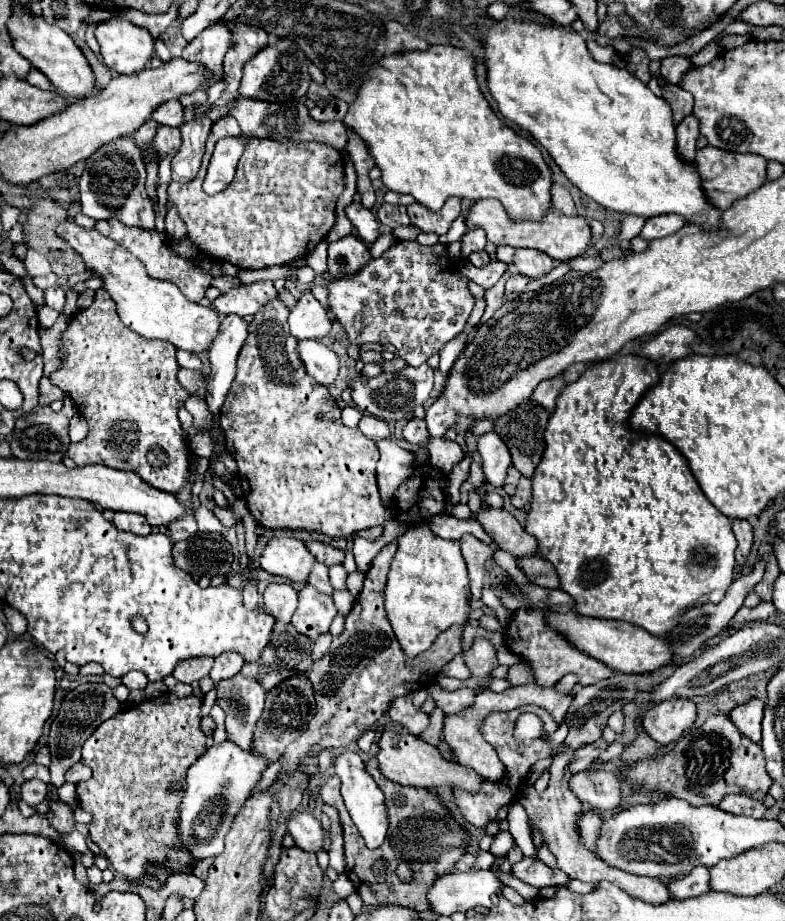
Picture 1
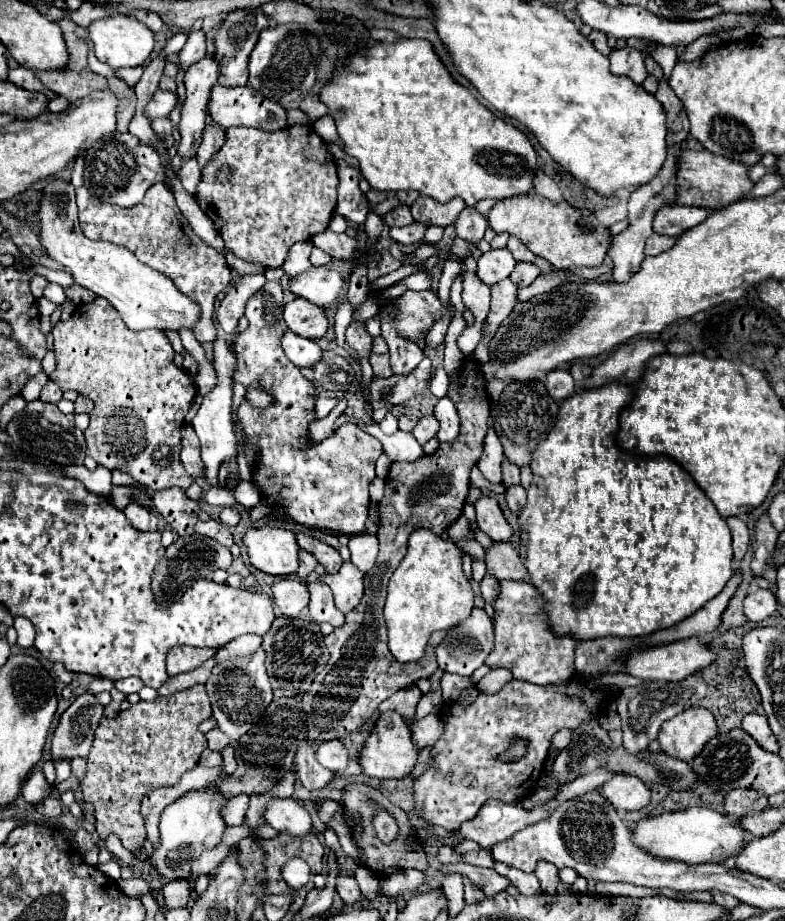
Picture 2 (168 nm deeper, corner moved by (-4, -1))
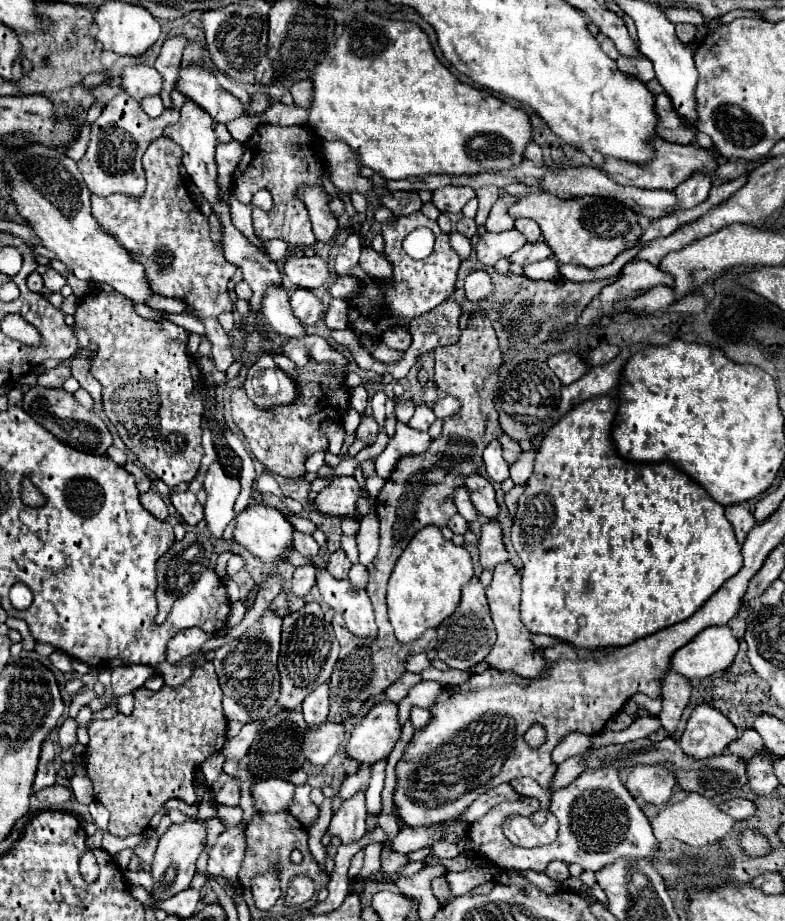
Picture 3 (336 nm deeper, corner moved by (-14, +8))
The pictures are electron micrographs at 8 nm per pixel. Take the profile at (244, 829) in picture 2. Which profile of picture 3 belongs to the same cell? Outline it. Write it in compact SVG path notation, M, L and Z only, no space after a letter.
M220 806L218 808L218 816L222 818L222 822L226 824L226 828L232 828L232 826L238 826L242 822L242 810L236 806Z

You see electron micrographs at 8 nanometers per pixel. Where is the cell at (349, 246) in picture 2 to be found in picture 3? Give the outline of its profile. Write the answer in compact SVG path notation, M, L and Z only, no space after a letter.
M308 186L308 188L300 188L300 200L304 200L304 206L308 208L310 220L314 224L316 240L330 242L338 228L338 220L332 216L328 208L330 194L322 186Z

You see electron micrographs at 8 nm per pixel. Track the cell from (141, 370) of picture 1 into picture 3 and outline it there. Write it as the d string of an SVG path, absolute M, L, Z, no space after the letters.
M90 292L86 294L74 314L76 328L88 332L90 340L98 344L98 356L92 362L92 374L102 384L102 402L108 420L118 430L122 442L136 454L136 458L152 470L170 488L180 482L190 482L196 478L200 460L204 456L202 448L202 412L204 412L204 376L196 360L188 354L188 332L168 320L146 320L138 316L128 302L118 292Z

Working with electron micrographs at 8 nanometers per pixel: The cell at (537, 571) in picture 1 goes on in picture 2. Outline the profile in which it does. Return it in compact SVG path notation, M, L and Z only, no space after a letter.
M496 543L486 549L486 567L486 573L494 573L500 579L528 581L522 557L518 557L518 549L512 543Z

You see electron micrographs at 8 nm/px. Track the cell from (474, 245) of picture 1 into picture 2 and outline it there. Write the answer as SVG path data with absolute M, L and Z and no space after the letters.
M466 207L458 219L456 219L456 233L460 239L468 241L468 243L480 243L484 239L484 231L486 231L486 219L484 215L476 213L474 209Z

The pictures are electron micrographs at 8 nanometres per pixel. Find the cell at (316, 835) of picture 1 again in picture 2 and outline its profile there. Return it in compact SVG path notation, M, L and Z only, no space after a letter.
M294 799L270 801L264 811L264 817L270 827L292 837L306 837L314 829L310 813Z

